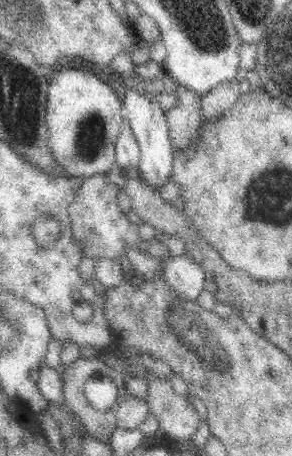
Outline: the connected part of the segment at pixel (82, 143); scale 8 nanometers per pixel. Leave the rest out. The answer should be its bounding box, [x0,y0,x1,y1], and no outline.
[46,69,125,178]

